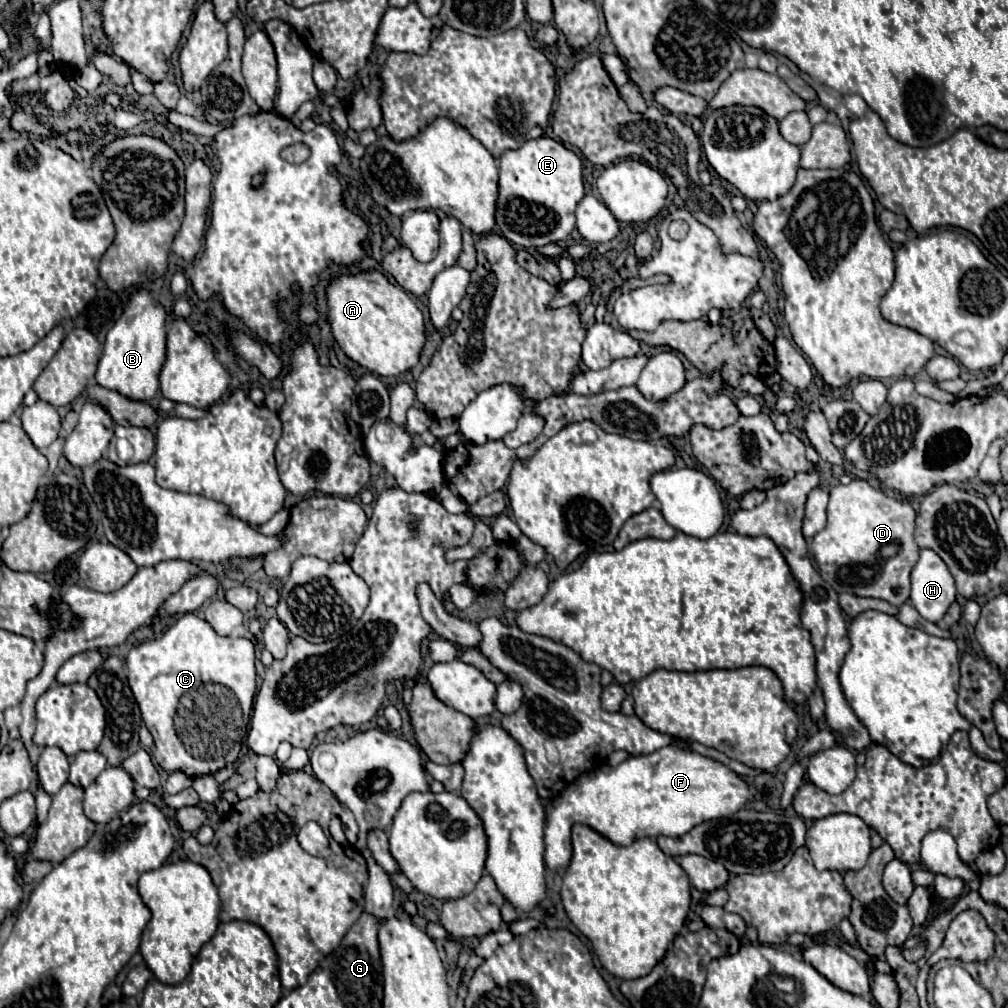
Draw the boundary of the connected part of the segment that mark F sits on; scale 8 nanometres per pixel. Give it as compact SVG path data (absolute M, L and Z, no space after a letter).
M676 745L630 757L616 767L602 765L580 775L546 805L544 861L552 871L570 863L570 829L574 823L584 823L620 846L644 837L680 837L708 819L734 815L746 807L752 791L754 787L724 763Z

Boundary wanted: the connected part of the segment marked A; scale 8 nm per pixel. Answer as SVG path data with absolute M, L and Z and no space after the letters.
M362 271L354 275L332 277L326 287L326 305L330 331L342 351L376 375L400 375L412 369L426 343L424 317L410 295L390 283L380 271Z

